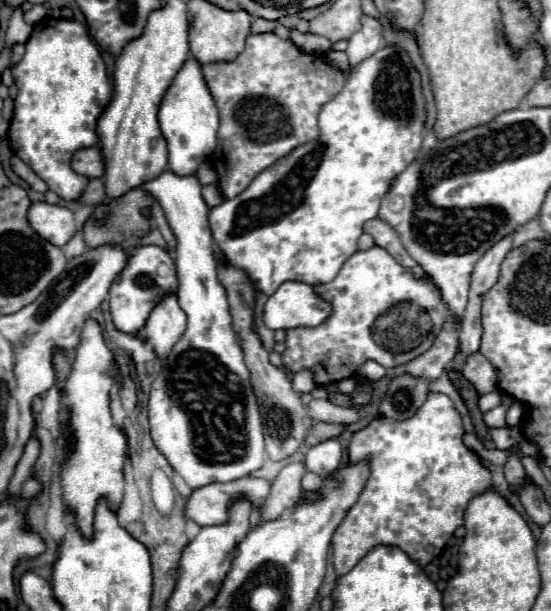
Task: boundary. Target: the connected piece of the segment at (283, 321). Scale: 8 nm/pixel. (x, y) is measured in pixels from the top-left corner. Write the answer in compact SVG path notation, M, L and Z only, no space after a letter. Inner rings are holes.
M286 281L264 305L262 319L268 329L316 327L330 315L330 305L320 299L312 285Z

